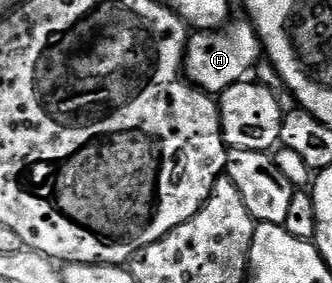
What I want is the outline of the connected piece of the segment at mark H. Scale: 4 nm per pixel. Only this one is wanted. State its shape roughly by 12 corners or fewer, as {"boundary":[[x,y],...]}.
{"boundary":[[250,19],[192,31],[186,79],[208,94],[248,79],[264,55]]}

